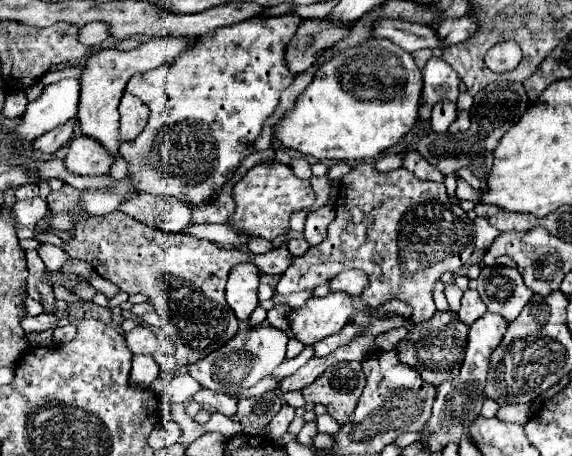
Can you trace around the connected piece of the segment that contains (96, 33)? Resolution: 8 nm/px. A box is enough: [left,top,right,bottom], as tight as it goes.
[79,22,109,46]

